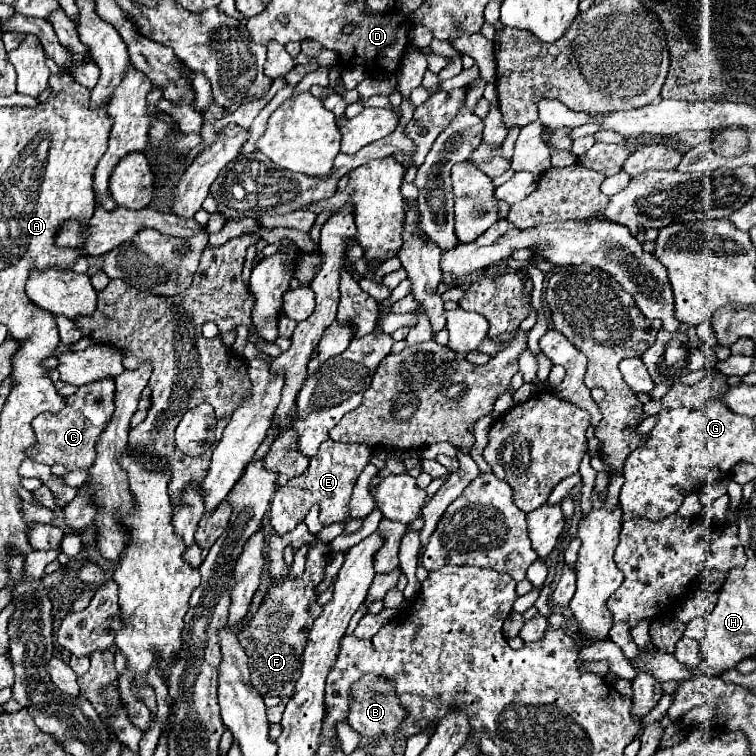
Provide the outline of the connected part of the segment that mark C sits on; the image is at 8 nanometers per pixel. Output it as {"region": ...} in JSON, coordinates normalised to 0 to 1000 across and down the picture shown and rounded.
{"region":[[[126,504],[120,509],[107,509],[102,520],[89,525],[89,538],[78,546],[57,546],[46,552],[44,567],[49,575],[49,589],[41,591],[36,599],[41,607],[62,615],[83,612],[91,618],[91,623],[104,618],[118,618],[126,610],[126,589],[131,575],[136,573],[139,562],[147,557],[147,549],[152,544],[149,536],[149,520],[152,520],[152,504]]]}

